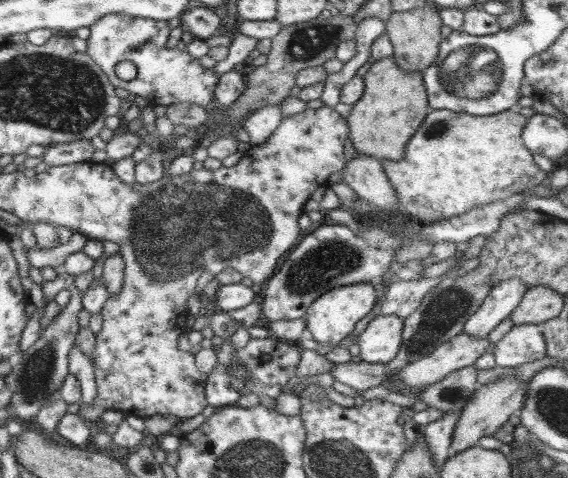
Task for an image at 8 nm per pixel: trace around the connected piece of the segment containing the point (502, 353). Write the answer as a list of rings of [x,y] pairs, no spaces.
[[[537,324],[513,325],[493,348],[495,365],[518,367],[546,356],[546,342]]]

